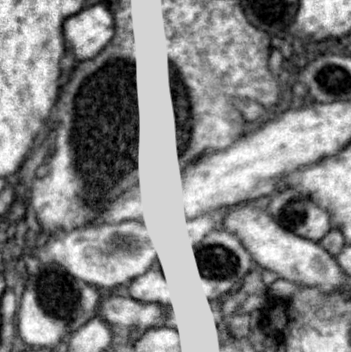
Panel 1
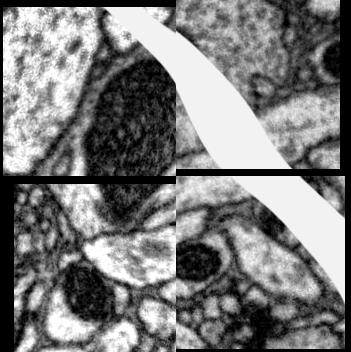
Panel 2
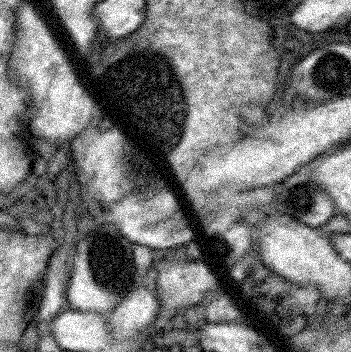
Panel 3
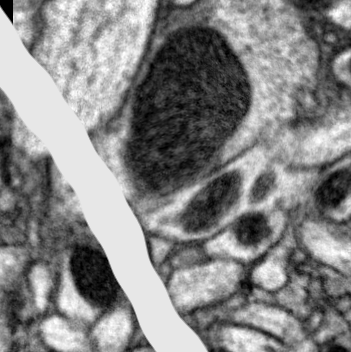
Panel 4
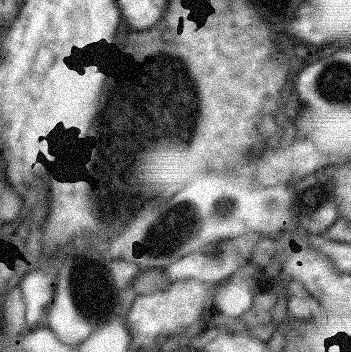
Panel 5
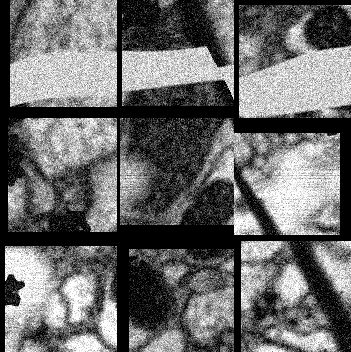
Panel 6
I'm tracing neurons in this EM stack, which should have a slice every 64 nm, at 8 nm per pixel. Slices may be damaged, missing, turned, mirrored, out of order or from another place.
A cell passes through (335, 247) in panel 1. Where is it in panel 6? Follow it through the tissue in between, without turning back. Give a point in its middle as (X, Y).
(332, 216)

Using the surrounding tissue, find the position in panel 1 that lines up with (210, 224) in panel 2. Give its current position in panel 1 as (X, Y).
(225, 223)

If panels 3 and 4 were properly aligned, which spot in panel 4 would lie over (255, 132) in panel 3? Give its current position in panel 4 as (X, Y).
(307, 112)

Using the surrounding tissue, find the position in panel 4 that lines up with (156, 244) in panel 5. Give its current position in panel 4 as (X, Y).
(197, 217)

